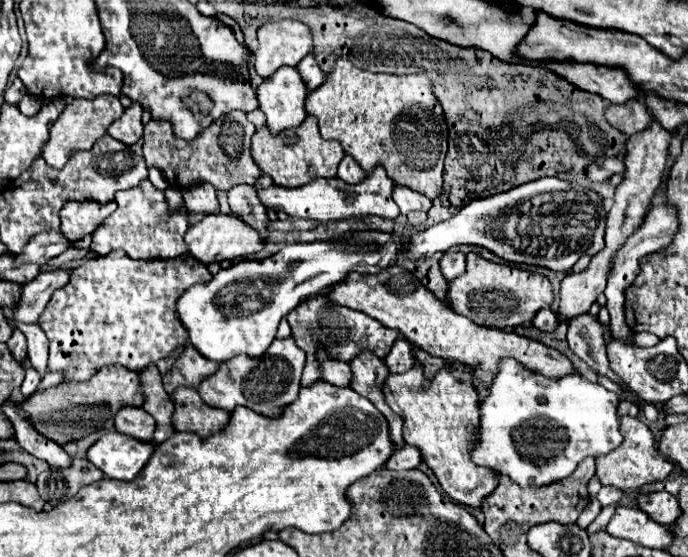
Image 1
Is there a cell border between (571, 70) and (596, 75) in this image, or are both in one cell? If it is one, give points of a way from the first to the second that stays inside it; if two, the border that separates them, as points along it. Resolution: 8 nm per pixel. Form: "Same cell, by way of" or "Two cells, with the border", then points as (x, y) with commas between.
Same cell, by way of (583, 72)

